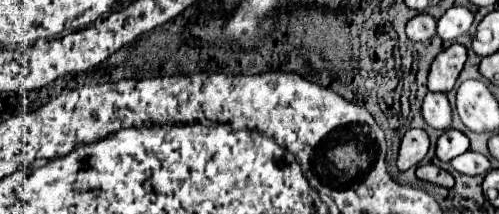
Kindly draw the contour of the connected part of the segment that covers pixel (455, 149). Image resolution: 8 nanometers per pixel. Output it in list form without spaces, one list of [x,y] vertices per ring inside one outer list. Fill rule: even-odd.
[[[448,129],[442,133],[442,137],[438,139],[438,147],[436,147],[436,157],[440,161],[452,161],[454,157],[462,155],[464,151],[468,151],[468,137],[462,131],[456,129]]]

